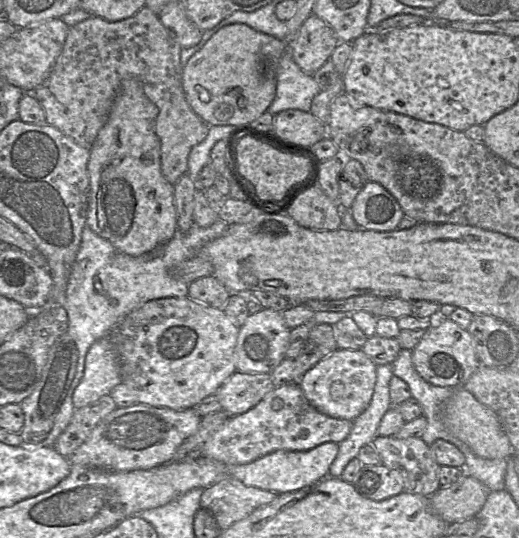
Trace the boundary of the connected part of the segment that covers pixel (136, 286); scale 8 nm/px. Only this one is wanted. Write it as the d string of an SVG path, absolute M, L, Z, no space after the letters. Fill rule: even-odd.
M217 220L209 227L201 227L194 223L188 231L177 230L170 241L140 256L131 256L116 249L110 241L100 237L85 225L62 305L69 319L67 333L74 340L78 350L78 362L67 396L43 445L53 447L57 437L70 423L75 409L73 395L83 378L86 355L90 346L98 339L109 336L116 323L146 302L167 297L187 297L189 284L171 277L171 269L196 257L209 243L202 240L223 234L228 225L230 224L221 220Z

